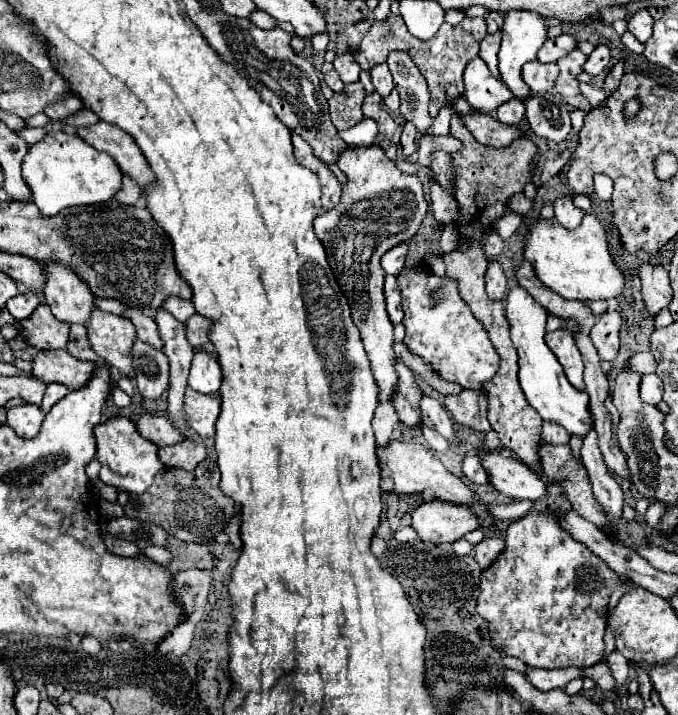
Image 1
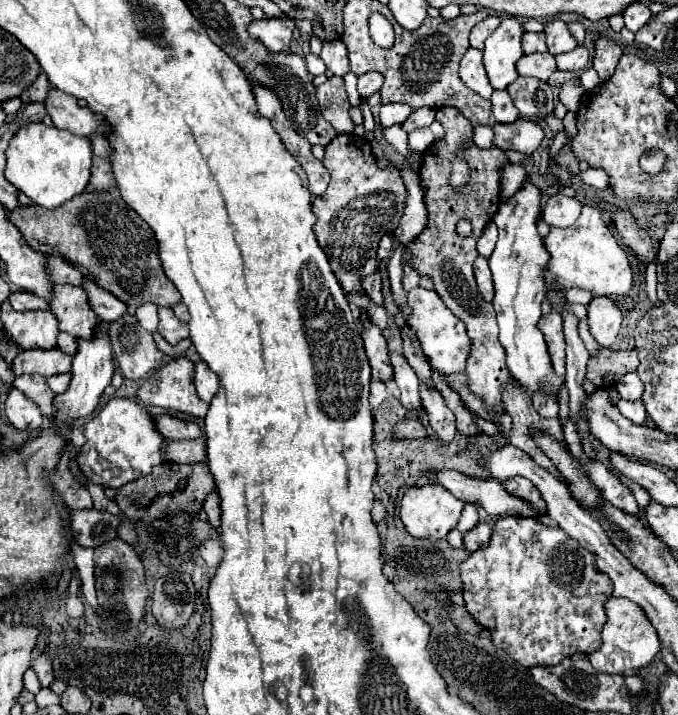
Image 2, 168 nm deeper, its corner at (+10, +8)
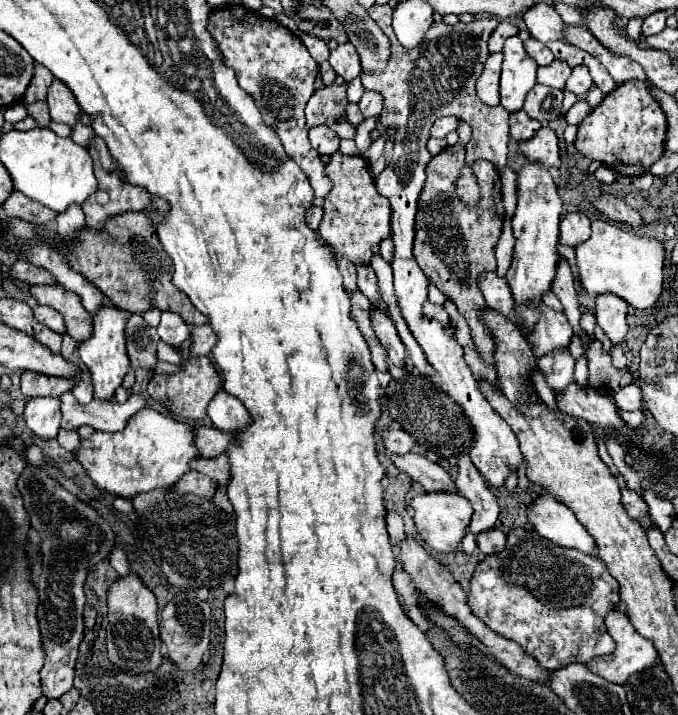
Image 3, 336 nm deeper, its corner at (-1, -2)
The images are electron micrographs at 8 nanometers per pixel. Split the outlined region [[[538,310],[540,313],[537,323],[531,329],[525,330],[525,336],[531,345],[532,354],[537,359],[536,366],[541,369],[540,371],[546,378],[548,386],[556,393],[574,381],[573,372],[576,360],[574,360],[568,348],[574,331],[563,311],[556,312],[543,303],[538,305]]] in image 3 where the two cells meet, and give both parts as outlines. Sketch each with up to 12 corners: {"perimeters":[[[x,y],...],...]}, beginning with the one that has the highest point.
{"perimeters":[[[543,303],[525,330],[536,359],[568,347],[574,334],[563,311]],[[568,347],[552,350],[537,365],[554,392],[574,381]]]}

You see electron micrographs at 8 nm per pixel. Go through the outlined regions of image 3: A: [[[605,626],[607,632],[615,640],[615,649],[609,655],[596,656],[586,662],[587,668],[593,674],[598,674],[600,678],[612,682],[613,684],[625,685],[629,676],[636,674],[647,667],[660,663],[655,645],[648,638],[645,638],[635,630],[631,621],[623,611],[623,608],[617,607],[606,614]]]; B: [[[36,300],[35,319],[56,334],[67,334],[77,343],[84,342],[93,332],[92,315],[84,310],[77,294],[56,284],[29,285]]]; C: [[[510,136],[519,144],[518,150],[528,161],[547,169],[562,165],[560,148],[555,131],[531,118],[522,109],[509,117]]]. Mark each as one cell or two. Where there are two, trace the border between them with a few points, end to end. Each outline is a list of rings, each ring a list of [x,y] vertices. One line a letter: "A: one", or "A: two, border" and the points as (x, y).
A: one
B: two, border (37, 305), (46, 304), (53, 308), (61, 316), (66, 332)
C: two, border (542, 125), (533, 137), (519, 143)

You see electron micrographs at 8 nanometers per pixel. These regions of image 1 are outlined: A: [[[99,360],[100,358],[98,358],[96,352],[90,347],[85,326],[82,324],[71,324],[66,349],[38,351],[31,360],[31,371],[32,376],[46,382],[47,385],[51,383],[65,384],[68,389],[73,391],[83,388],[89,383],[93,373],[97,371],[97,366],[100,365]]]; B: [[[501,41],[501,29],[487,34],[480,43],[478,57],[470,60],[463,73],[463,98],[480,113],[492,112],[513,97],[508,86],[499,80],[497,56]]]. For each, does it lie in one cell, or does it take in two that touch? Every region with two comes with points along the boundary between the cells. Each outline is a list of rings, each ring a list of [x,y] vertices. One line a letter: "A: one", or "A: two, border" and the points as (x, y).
A: two, border (65, 350), (80, 359), (98, 363)
B: two, border (478, 57), (489, 71), (498, 78)

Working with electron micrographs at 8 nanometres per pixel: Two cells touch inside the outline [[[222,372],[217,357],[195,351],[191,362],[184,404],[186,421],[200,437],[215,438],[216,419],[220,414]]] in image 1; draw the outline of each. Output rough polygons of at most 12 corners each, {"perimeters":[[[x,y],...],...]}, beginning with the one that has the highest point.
{"perimeters":[[[195,351],[187,385],[200,394],[219,393],[217,357]],[[187,385],[186,421],[200,437],[215,438],[220,393]]]}

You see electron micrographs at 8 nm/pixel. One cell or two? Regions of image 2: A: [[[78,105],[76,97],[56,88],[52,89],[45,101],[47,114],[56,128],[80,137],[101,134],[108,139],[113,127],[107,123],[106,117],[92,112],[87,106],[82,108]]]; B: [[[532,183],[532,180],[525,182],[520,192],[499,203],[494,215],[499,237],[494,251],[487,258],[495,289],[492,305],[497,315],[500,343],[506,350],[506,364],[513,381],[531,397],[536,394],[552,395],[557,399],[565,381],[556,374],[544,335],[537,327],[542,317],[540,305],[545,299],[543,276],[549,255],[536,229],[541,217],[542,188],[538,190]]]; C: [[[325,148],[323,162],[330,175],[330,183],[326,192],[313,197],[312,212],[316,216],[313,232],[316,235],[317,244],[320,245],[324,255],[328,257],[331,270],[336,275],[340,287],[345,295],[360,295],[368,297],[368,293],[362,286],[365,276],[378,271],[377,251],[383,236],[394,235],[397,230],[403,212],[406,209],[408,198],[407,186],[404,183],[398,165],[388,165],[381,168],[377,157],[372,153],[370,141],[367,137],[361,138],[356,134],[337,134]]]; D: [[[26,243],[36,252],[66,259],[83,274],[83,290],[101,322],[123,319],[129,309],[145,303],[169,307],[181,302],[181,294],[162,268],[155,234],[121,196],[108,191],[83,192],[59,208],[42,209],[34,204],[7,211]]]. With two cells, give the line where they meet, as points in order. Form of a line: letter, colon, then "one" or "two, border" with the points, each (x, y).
A: one
B: one
C: one
D: two, border (84, 277), (88, 277), (98, 286), (109, 291), (130, 307)

